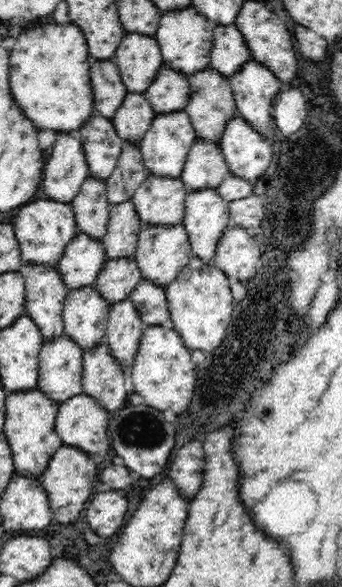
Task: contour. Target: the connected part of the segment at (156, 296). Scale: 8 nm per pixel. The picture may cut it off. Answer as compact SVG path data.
M142 278L129 295L144 325L165 325L170 322L170 306L165 286Z

